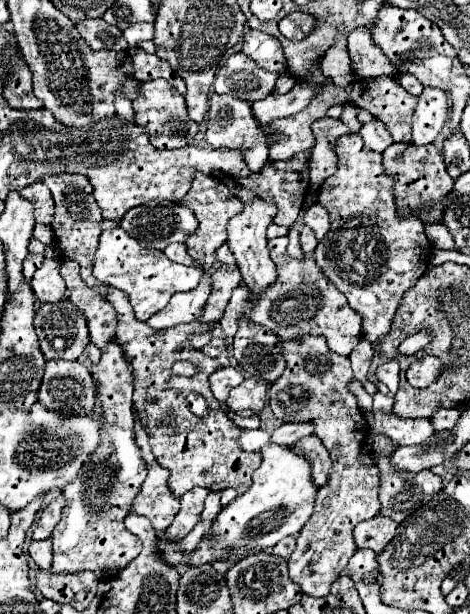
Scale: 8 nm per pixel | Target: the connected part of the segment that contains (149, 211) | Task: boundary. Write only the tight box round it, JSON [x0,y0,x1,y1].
[120,201,198,249]

